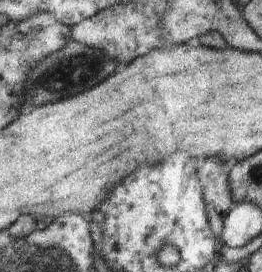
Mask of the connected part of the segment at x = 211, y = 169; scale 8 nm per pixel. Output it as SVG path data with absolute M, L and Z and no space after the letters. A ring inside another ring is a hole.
M210 157L204 165L199 165L200 172L196 175L202 188L202 201L210 205L210 225L214 225L214 233L219 236L225 217L235 204L229 184L229 169L234 164L234 159L222 161L220 157Z

